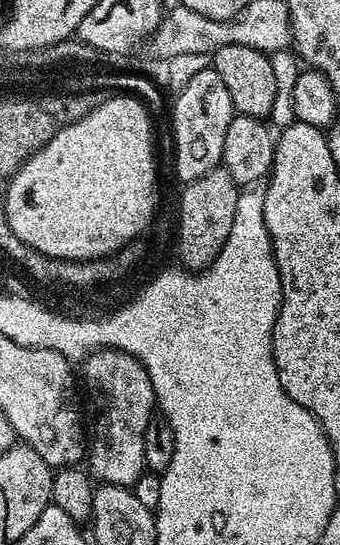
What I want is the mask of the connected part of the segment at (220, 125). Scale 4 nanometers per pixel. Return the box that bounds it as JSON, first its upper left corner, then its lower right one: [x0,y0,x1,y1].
[171,67,236,183]

